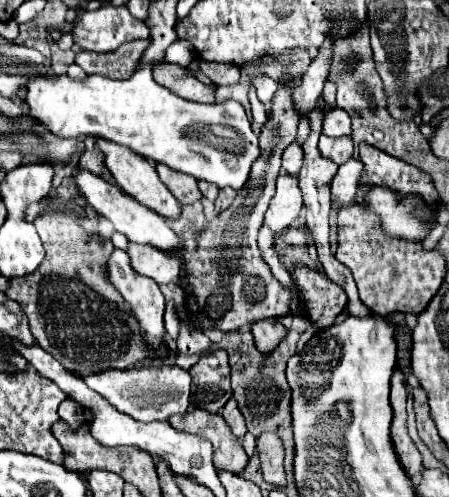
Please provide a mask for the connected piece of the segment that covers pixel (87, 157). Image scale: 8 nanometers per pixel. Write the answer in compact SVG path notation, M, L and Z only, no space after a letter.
M93 144L93 146L89 146L85 152L83 152L83 156L81 156L81 160L79 160L79 170L91 170L95 176L105 176L107 174L107 168L105 168L105 164L103 164L103 154L99 152L99 148L97 148L97 144Z

